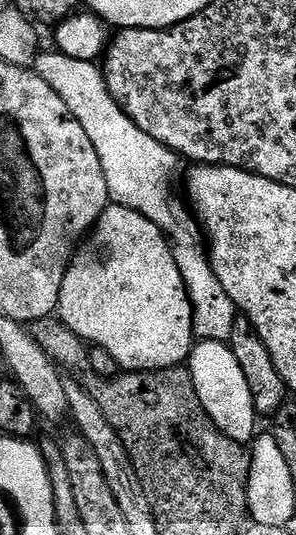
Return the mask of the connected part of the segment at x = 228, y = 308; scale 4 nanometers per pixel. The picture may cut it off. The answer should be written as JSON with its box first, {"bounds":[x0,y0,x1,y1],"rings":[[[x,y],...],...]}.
{"bounds":[34,49,238,343],"rings":[[[59,49],[51,50],[37,55],[34,70],[38,77],[42,77],[42,81],[46,81],[46,85],[50,85],[50,89],[54,89],[54,93],[58,93],[58,97],[62,97],[66,109],[74,113],[78,125],[86,129],[86,137],[90,137],[102,161],[102,173],[106,173],[109,200],[126,209],[134,209],[134,213],[142,213],[142,217],[154,221],[154,225],[158,225],[158,229],[179,248],[182,252],[182,281],[192,302],[193,336],[206,342],[228,343],[236,328],[238,312],[234,301],[226,297],[226,289],[222,289],[218,273],[214,273],[201,224],[186,206],[185,200],[181,196],[180,200],[172,188],[172,178],[176,175],[178,162],[176,152],[154,141],[150,133],[142,133],[142,129],[138,129],[138,125],[134,125],[134,121],[126,117],[118,101],[110,97],[104,72],[96,63],[66,57]]]}

